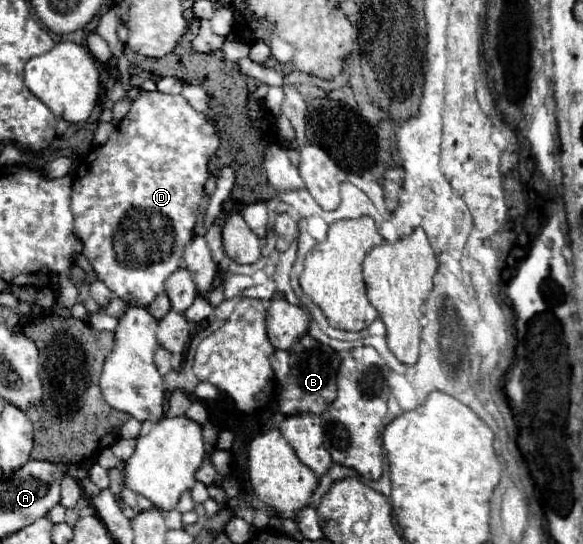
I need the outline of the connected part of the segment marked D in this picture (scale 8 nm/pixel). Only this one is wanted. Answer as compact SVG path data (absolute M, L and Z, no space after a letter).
M141 91L131 103L129 115L119 121L107 143L87 155L89 171L75 173L71 195L71 213L75 217L73 235L83 243L83 255L97 277L123 301L147 307L163 293L165 279L181 267L183 249L193 237L199 203L205 195L205 181L209 177L207 163L217 147L219 135L215 127L185 97Z

